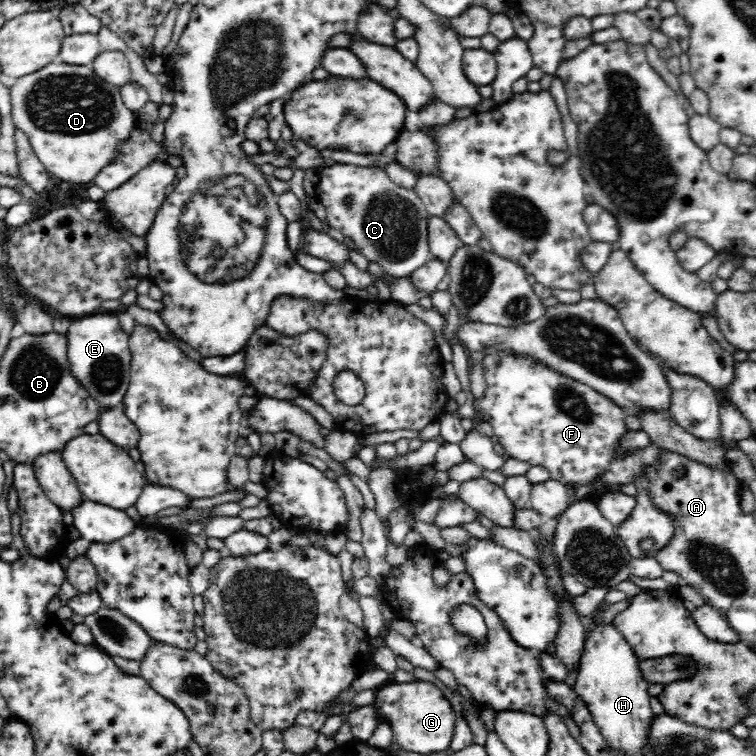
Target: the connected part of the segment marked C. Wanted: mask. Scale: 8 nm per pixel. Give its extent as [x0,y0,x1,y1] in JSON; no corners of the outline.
[315,162,433,279]

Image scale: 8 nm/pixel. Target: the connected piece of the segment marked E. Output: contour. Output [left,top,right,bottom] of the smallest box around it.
[66,312,131,407]

